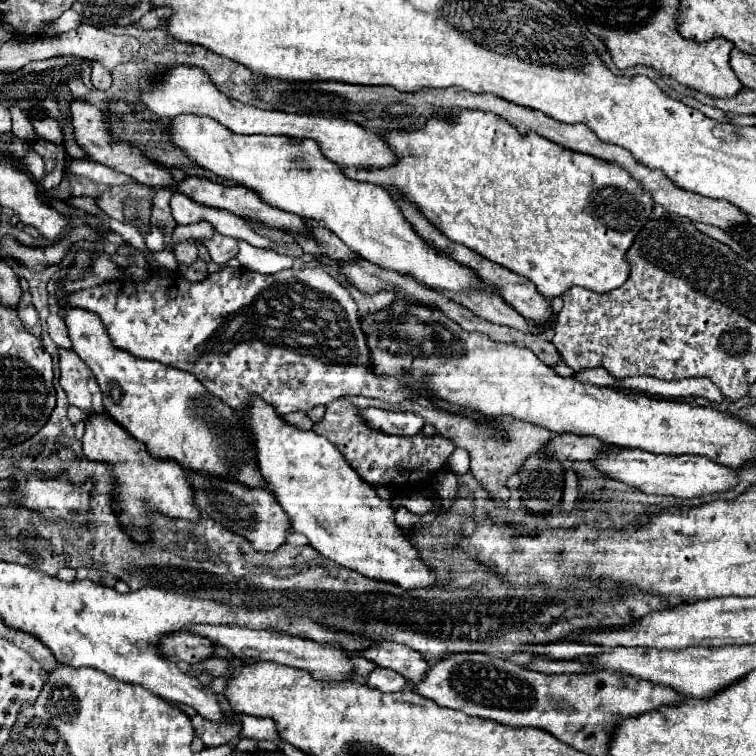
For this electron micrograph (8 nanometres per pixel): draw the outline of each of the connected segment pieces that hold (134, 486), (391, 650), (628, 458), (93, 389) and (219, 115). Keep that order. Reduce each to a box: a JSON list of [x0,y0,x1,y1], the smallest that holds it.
[[83,415,199,543],[361,641,429,683],[591,445,737,497],[59,349,103,413],[139,65,395,167]]

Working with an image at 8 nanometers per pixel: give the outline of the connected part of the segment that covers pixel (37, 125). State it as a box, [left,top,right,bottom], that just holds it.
[31,115,65,149]

